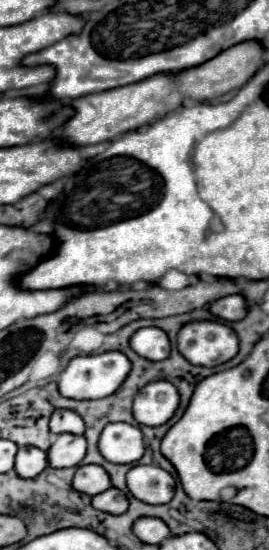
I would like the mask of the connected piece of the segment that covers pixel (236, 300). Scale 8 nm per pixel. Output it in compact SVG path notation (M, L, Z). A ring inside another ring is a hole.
M232 294L232 296L224 296L224 298L218 298L214 300L210 306L208 306L210 314L218 316L218 318L224 318L228 322L234 322L234 320L242 320L246 316L246 300L240 296L240 294Z

